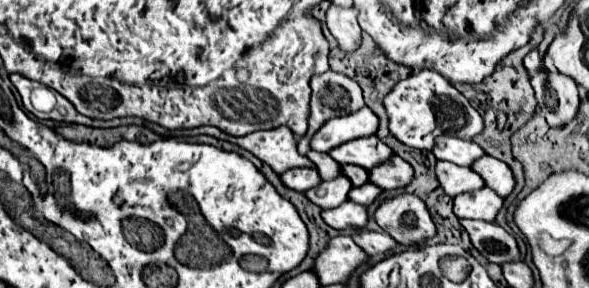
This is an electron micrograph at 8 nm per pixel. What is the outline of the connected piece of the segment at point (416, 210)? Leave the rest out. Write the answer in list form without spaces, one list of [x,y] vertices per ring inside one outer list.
[[[416,195],[382,201],[376,211],[376,223],[402,245],[418,245],[436,237],[436,225]]]

